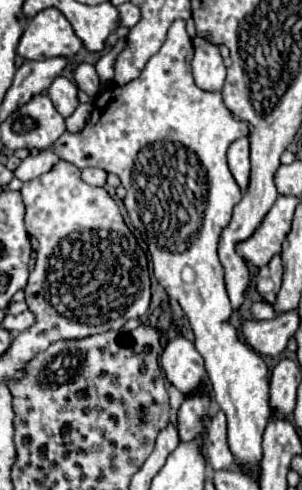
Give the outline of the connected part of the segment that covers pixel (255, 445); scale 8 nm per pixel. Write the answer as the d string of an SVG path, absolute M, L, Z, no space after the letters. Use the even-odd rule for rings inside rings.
M177 19L169 27L167 39L161 49L147 61L143 73L125 87L105 87L93 103L93 111L85 129L79 133L63 133L51 149L63 161L69 161L79 169L99 167L107 173L115 173L121 179L123 187L127 189L123 205L129 213L133 227L147 243L155 279L167 291L169 299L177 299L177 303L189 317L191 329L195 333L195 349L205 359L205 371L213 389L213 399L227 415L229 449L233 451L235 465L243 473L249 473L259 471L261 467L261 439L271 419L269 369L259 353L241 339L237 327L229 321L233 309L227 297L223 267L217 259L217 239L221 239L221 231L225 229L225 223L229 223L233 207L243 197L227 167L225 155L233 141L249 135L249 129L245 121L237 119L223 105L221 93L201 91L193 83L189 63L191 59L193 41L185 31L185 21Z

